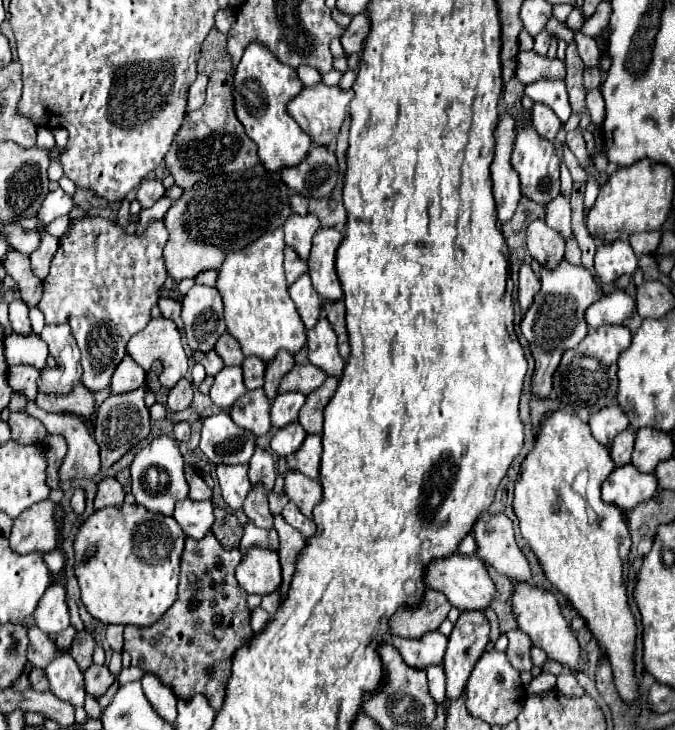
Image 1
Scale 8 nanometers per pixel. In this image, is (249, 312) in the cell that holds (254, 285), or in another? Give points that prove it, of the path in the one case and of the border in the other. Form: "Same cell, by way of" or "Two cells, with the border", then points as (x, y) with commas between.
Same cell, by way of (243, 301)

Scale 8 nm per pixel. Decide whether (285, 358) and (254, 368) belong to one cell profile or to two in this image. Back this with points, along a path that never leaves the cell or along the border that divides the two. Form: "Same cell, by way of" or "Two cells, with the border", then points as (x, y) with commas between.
Two cells, with the border (263, 387), (266, 372), (266, 363)

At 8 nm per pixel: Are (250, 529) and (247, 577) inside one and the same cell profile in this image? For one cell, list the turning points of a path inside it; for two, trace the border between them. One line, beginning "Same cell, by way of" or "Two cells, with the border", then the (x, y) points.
Two cells, with the border (243, 552), (247, 551), (251, 546), (255, 545), (261, 548), (274, 550), (275, 552), (279, 553)

